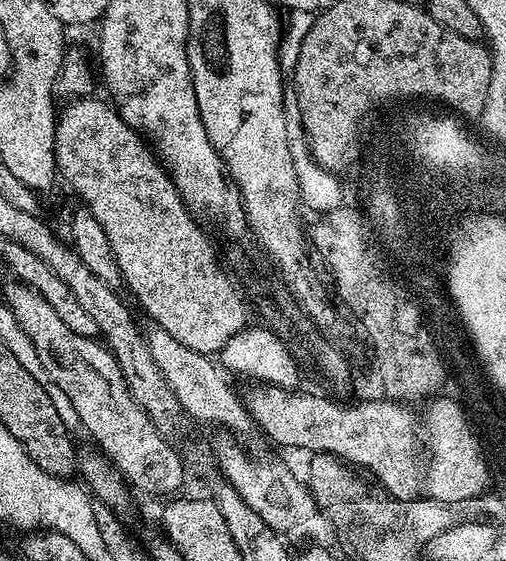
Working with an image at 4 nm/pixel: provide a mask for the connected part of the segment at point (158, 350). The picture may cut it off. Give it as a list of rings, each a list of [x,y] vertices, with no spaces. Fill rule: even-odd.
[[[157,325],[150,329],[145,332],[148,349],[164,373],[164,379],[168,385],[172,385],[172,391],[176,393],[183,412],[202,423],[211,423],[214,427],[227,427],[230,431],[251,430],[250,414],[246,411],[243,396],[234,392],[230,384],[231,376],[211,356],[196,353],[196,349],[188,349],[188,345],[172,337],[168,329]]]

